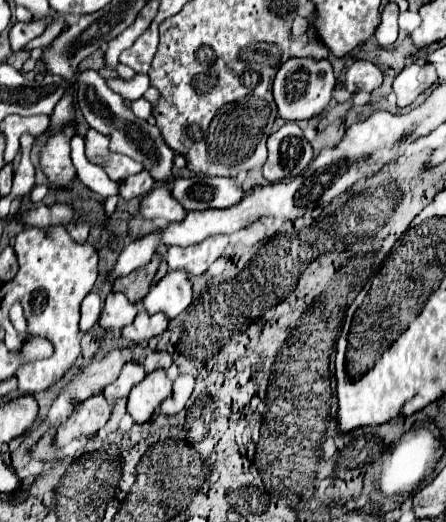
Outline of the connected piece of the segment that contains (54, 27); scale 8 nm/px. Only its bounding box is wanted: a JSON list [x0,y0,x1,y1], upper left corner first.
[22,17,67,52]

